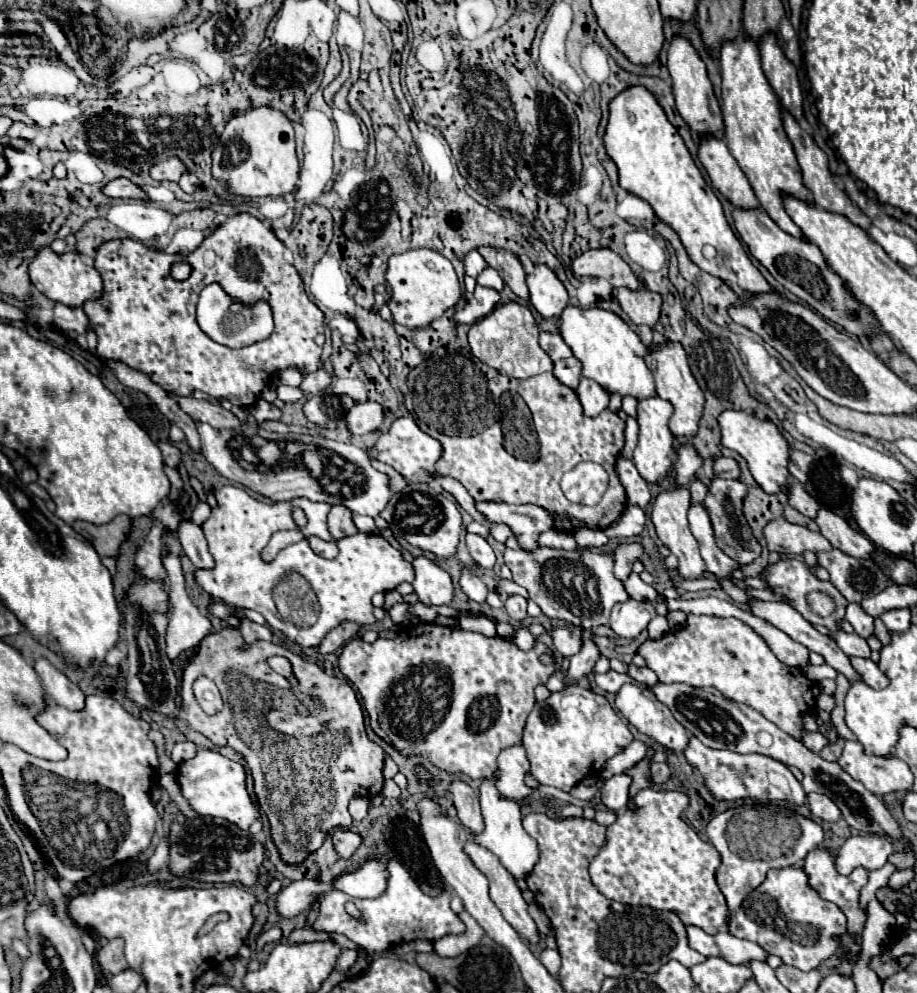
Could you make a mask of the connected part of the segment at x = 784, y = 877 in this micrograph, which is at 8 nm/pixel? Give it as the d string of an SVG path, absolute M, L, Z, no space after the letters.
M789 866L781 870L769 870L761 886L757 886L735 912L733 936L759 944L767 954L779 956L785 964L791 964L803 972L817 968L839 950L839 942L833 936L845 932L847 918L839 908L827 900L819 900L819 894L807 884L803 868Z

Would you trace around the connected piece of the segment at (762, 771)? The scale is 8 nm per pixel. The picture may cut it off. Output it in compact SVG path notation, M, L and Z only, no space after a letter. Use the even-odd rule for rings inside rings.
M691 738L685 758L693 768L697 768L703 774L705 786L711 792L713 800L717 802L735 802L735 800L757 800L761 804L771 802L771 800L785 800L793 802L797 806L803 806L807 802L807 794L801 788L801 782L791 774L791 770L781 764L775 758L763 756L763 754L737 754L737 752L727 752L727 750L713 750L707 748L705 744L699 744L699 740ZM715 780L725 780L731 786L715 786Z

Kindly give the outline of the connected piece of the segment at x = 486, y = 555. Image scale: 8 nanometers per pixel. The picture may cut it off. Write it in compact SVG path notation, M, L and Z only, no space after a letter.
M467 534L467 548L469 548L473 560L477 562L477 566L481 566L481 568L493 568L493 564L495 564L495 552L487 544L487 540L483 540L477 534Z

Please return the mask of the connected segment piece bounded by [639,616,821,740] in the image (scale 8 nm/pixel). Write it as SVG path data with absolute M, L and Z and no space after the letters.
M687 616L687 624L675 632L665 634L659 640L647 640L641 644L639 654L647 660L647 666L657 674L657 678L665 684L683 682L689 686L713 686L717 688L725 698L743 702L751 706L753 710L761 712L767 720L771 720L777 728L787 732L789 736L795 736L801 740L803 726L799 720L799 714L813 712L815 702L819 696L819 686L815 682L809 682L801 670L787 668L781 664L775 654L763 644L763 640L741 620L735 618L715 618L715 616Z

